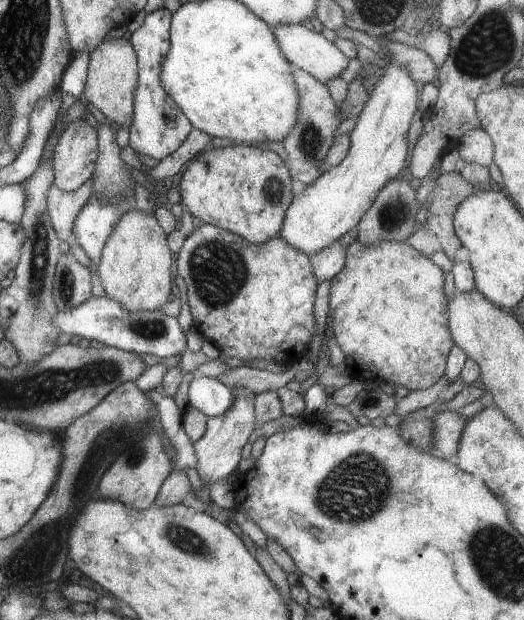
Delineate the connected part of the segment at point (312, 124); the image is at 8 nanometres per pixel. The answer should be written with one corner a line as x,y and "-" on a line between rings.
293,68
292,77
298,94
297,121
292,129
283,137
281,144
287,155
286,167
291,179
298,179
309,184
321,173
319,163
327,156
328,148
332,145
332,137
336,135
336,127
341,122
340,110
330,98
328,89
321,81
312,77
300,68

